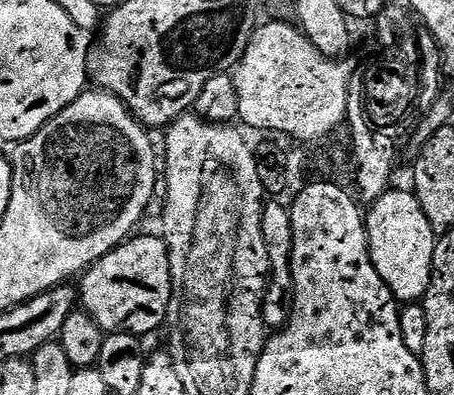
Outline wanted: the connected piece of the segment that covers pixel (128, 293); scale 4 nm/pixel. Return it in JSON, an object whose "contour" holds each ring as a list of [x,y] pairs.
{"contour":[[[132,236],[82,275],[81,306],[107,334],[151,334],[167,320],[171,303],[169,252],[162,237]]]}

